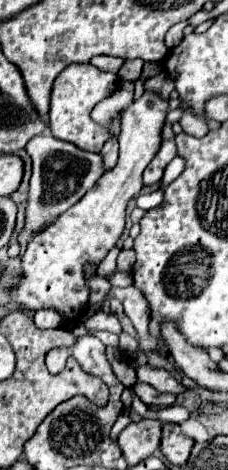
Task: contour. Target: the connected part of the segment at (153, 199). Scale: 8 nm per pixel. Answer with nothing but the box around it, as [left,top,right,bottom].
[136,190,164,210]

